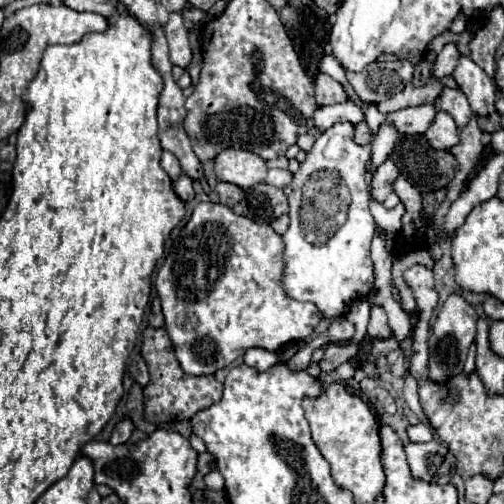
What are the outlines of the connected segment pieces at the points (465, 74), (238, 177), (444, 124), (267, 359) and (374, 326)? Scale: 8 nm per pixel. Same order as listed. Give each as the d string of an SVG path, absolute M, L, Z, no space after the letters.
M465 56L459 58L453 78L459 84L459 88L465 92L465 96L471 104L471 110L477 116L489 116L489 114L497 112L497 108L495 108L495 100L497 100L495 80L489 78L483 72L483 68L479 68L471 58L465 58Z
M227 148L215 158L215 174L223 182L231 182L249 190L251 186L265 180L269 166L267 162L249 150Z
M443 110L437 112L435 122L429 126L429 130L425 132L425 136L431 142L431 146L437 148L437 150L451 150L461 140L459 126L455 124L453 116L447 114L447 112L443 112Z
M251 348L245 352L245 364L255 368L257 372L265 372L265 370L269 370L269 366L275 366L277 362L279 362L279 356L269 350Z
M371 308L369 336L371 338L389 338L391 336L391 328L387 324L387 314L383 308Z

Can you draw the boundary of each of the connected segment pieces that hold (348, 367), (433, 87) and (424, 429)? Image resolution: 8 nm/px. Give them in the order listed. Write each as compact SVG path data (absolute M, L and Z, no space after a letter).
M345 362L341 364L337 370L333 370L331 374L321 374L321 382L327 382L327 380L351 380L355 374L355 364L353 362Z
M419 64L419 66L415 66L413 82L409 82L409 86L405 86L403 92L393 94L385 102L379 102L377 110L387 116L387 114L397 112L397 110L407 108L407 106L419 106L419 104L425 104L425 102L437 102L437 96L441 92L441 88L443 86L437 80L433 80L427 74L427 70Z
M411 424L407 428L407 434L409 434L409 440L411 442L431 442L433 440L433 432L427 424Z

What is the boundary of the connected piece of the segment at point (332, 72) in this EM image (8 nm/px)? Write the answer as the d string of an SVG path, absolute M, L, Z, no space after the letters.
M325 56L323 60L321 60L321 64L319 64L319 68L321 68L321 72L325 72L325 74L329 74L331 78L335 78L335 80L339 80L343 86L345 86L345 90L347 90L347 94L361 106L363 102L355 96L355 92L351 90L351 86L349 86L349 82L347 82L347 78L345 78L345 70L343 70L343 66L339 64L339 62L327 62L327 60L333 60L331 56Z

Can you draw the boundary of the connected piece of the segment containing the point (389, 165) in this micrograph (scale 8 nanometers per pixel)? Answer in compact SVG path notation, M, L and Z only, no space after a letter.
M389 158L387 162L383 162L383 164L377 168L375 176L373 176L373 184L371 184L371 186L373 186L373 190L371 190L373 200L383 202L383 200L387 198L387 194L393 190L393 182L395 182L397 176L399 176L399 170L395 168L393 160Z

